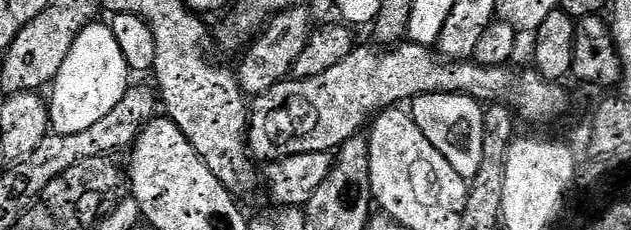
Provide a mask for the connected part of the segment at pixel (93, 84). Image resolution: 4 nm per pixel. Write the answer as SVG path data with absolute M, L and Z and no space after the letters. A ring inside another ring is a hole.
M91 22L75 39L75 44L64 60L60 72L53 80L52 91L48 96L48 111L53 131L59 137L74 137L82 133L90 133L92 129L101 125L108 118L108 114L116 110L132 85L132 73L128 62L124 58L124 50L120 50L120 42L116 42L114 28L105 28L102 22Z

